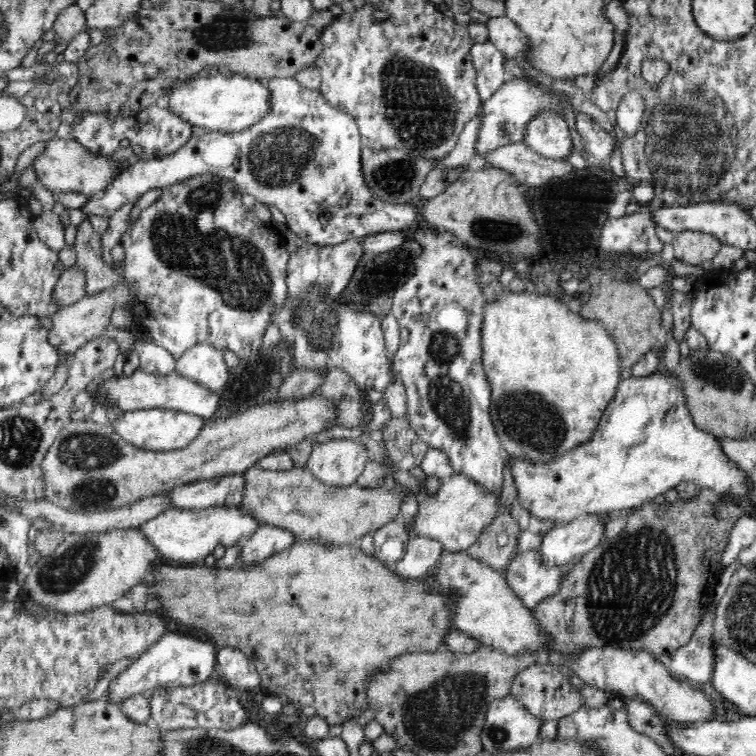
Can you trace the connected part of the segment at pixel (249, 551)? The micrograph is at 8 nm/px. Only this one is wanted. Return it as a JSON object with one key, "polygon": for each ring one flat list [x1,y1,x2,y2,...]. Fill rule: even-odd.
{"polygon":[[264,523,252,538,241,544,238,562,246,564,262,562,265,558,290,548,294,542,296,542,294,534]]}

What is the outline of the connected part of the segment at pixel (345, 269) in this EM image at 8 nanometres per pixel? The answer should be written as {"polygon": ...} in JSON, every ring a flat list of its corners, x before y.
{"polygon":[[346,239,336,246,304,243,301,249,289,252,285,298,273,312,272,323,280,325,285,342,295,345,298,366,338,366,358,385,362,384,362,388,366,386,383,392,401,380,401,376,388,355,381,319,337,303,338,293,348,284,364,252,362,241,358,239]]}

